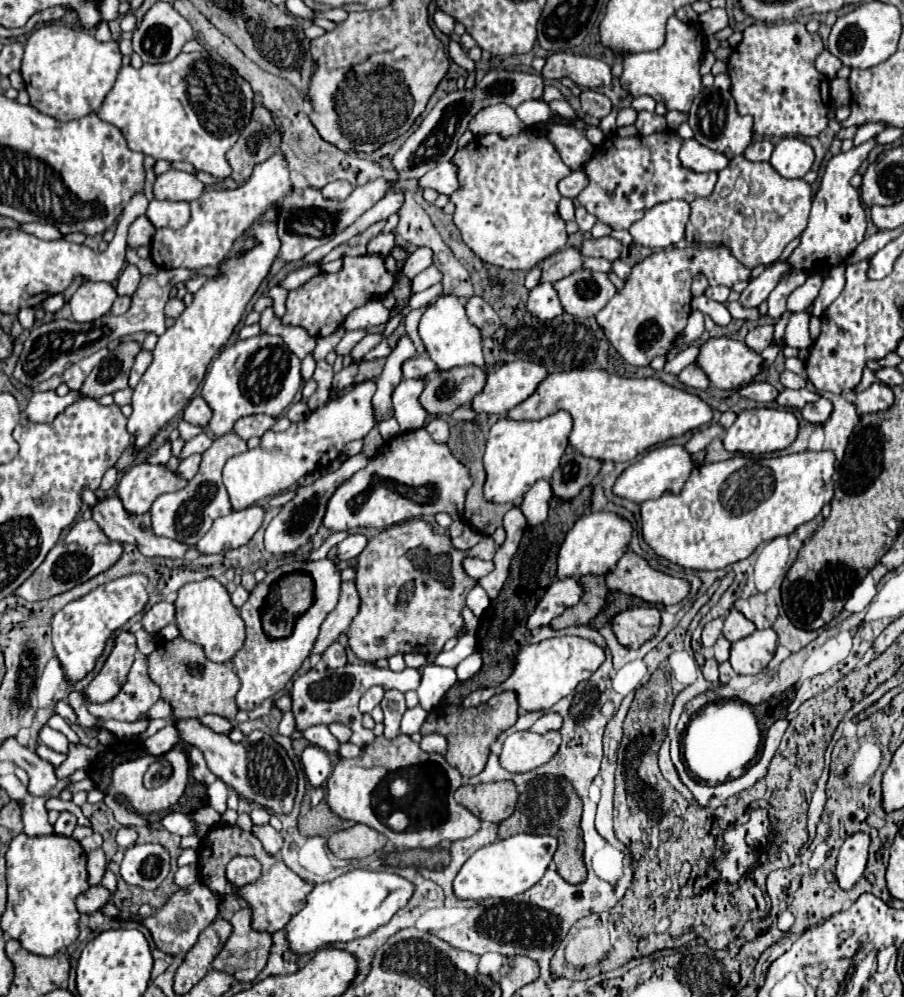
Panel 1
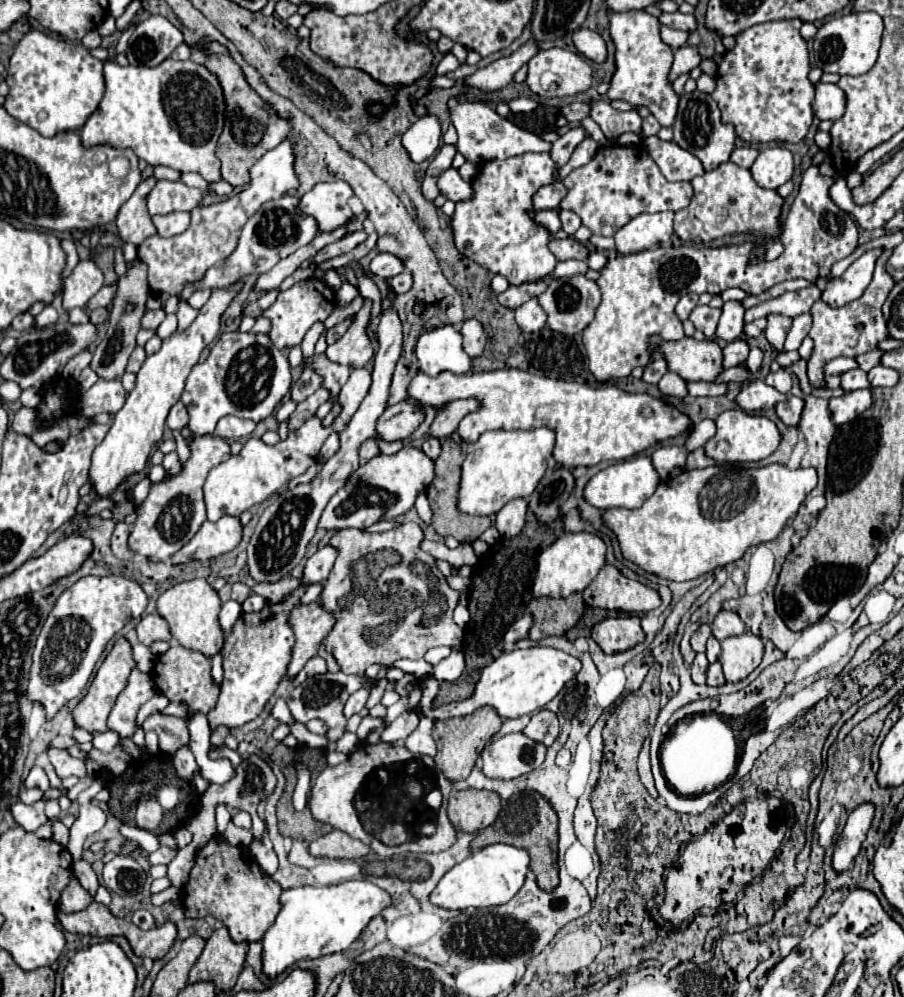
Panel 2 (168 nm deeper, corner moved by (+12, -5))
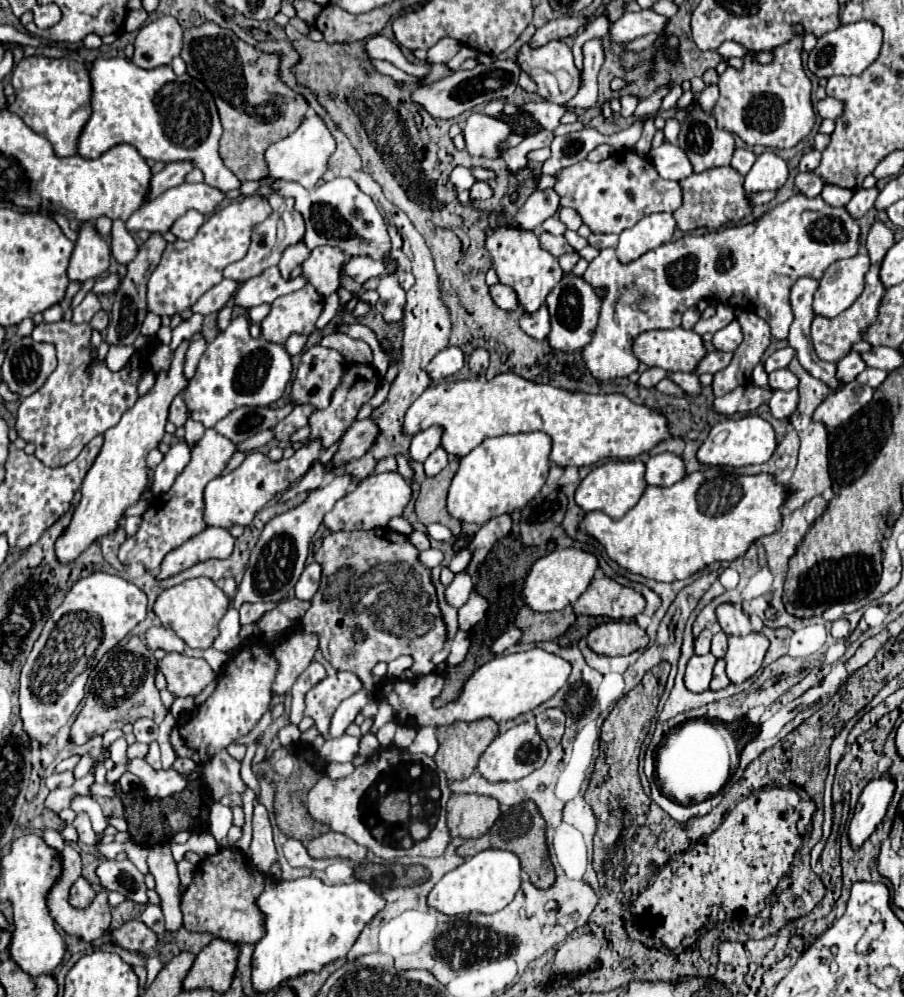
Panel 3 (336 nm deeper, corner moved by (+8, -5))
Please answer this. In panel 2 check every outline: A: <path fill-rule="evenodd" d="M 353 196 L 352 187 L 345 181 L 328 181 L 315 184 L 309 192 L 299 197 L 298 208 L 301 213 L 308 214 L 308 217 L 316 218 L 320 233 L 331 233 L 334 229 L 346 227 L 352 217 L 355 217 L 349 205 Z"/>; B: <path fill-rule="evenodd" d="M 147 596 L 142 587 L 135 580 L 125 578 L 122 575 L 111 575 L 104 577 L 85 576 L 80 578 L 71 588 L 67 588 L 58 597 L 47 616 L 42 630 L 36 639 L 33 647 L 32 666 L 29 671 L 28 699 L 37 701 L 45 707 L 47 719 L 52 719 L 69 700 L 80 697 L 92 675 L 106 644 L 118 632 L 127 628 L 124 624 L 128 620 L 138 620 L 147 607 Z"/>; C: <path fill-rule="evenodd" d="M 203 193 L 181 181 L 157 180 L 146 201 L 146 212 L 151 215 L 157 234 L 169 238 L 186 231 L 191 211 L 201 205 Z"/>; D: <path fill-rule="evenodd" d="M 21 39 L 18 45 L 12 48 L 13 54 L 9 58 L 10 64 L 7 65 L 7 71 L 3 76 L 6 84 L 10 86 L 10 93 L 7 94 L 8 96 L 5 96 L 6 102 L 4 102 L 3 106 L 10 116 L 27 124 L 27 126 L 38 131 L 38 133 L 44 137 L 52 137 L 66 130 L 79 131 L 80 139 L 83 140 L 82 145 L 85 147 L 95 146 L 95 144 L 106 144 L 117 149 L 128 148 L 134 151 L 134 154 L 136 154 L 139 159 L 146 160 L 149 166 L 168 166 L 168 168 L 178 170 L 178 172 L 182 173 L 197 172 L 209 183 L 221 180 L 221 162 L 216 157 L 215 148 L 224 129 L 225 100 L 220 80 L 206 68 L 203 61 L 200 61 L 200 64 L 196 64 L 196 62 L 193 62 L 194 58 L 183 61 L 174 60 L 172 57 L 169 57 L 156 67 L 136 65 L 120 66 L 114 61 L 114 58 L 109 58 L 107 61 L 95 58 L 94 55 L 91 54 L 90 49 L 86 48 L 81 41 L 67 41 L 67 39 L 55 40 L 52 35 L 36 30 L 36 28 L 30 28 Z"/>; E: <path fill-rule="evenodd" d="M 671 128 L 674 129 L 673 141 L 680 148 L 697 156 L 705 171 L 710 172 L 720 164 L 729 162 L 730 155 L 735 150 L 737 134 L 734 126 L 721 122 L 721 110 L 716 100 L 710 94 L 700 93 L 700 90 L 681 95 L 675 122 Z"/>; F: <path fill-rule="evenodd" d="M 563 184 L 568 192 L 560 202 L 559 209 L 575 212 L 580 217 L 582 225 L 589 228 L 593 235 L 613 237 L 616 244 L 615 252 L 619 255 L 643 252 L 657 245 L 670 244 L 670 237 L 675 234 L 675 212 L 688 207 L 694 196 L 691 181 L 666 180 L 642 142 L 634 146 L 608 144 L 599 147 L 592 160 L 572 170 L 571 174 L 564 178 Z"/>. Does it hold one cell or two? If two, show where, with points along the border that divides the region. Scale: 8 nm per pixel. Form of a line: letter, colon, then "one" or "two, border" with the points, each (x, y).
A: one
B: one
C: two, border (190, 211), (175, 210), (151, 216)
D: two, border (105, 61), (102, 69), (104, 81), (103, 95), (95, 110), (85, 120), (79, 130)
E: one
F: two, border (674, 213), (670, 209), (638, 213), (612, 236)

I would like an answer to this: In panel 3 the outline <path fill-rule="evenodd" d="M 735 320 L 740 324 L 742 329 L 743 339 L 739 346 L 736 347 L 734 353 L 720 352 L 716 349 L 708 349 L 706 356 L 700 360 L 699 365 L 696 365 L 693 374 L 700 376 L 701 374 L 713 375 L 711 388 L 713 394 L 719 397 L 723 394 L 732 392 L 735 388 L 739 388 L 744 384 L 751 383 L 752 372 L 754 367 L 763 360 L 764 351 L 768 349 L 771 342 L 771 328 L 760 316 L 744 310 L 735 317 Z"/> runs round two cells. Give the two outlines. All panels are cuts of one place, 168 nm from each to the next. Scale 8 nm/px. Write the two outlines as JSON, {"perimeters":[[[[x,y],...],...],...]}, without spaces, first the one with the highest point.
{"perimeters":[[[[744,310],[735,320],[740,324],[743,339],[728,366],[713,375],[711,388],[717,397],[751,383],[754,367],[762,362],[764,351],[771,342],[770,325],[757,314]]],[[[708,349],[706,356],[700,360],[699,365],[696,365],[693,374],[700,376],[701,374],[711,374],[714,375],[719,370],[726,368],[729,362],[731,362],[733,353],[730,352],[720,352],[716,349]]]]}

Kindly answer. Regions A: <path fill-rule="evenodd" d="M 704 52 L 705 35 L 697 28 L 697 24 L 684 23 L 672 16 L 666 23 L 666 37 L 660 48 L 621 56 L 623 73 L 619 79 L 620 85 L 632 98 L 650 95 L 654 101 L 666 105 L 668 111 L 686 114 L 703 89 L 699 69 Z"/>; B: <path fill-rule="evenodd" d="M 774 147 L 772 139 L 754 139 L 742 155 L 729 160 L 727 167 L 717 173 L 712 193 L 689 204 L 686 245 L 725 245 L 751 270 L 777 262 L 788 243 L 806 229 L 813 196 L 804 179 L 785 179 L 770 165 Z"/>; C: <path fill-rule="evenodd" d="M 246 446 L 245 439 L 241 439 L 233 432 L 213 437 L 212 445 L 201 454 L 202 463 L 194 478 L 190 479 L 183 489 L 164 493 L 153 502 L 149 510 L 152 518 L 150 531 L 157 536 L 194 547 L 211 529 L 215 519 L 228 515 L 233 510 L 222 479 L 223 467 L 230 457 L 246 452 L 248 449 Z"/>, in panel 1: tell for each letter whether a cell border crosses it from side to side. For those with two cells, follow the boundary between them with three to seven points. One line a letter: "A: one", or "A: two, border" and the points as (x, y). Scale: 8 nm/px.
A: one
B: two, border (742, 154), (749, 160), (768, 162)
C: one

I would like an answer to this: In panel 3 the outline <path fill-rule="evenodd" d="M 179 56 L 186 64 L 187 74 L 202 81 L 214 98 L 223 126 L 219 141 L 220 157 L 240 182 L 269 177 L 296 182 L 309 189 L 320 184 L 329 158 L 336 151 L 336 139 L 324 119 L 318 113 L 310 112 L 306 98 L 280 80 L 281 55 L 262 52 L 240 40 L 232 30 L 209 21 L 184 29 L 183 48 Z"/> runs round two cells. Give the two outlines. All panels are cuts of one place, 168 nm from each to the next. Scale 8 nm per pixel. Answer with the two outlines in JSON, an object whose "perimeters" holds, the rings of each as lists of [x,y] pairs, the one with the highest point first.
{"perimeters":[[[[209,21],[184,29],[183,48],[179,56],[186,64],[187,74],[202,81],[214,98],[223,126],[219,153],[225,166],[235,174],[240,182],[269,177],[266,150],[273,143],[295,132],[310,113],[310,106],[306,98],[280,80],[281,55],[262,52],[254,45],[240,40],[232,30],[221,28],[215,22]]],[[[310,112],[295,132],[273,143],[265,152],[269,166],[269,178],[296,182],[303,188],[314,188],[326,173],[329,158],[336,151],[336,139],[318,113]]]]}

